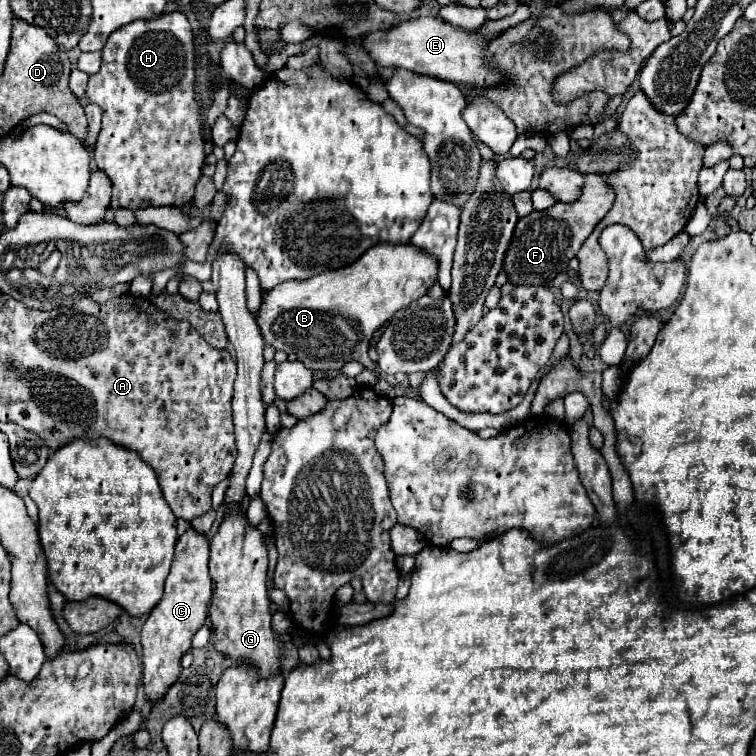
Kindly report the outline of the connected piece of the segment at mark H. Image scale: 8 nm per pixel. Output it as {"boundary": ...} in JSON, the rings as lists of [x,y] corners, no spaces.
{"boundary":[[[165,13],[147,25],[135,21],[129,23],[127,27],[121,27],[119,31],[113,31],[109,41],[103,47],[103,63],[99,73],[91,75],[89,87],[87,87],[87,97],[97,103],[103,109],[103,123],[101,123],[101,133],[95,143],[95,165],[99,171],[103,171],[113,187],[111,195],[111,209],[115,211],[117,207],[125,207],[131,211],[137,209],[147,209],[147,207],[183,207],[193,199],[195,183],[201,177],[201,167],[205,161],[205,151],[203,151],[203,139],[201,139],[201,123],[199,123],[199,105],[195,101],[195,47],[193,47],[193,33],[189,27],[189,21],[183,13]]]}

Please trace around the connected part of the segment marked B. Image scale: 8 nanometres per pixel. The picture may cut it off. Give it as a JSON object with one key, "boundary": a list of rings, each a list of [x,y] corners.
{"boundary":[[[377,243],[347,267],[329,273],[319,273],[299,283],[287,281],[271,289],[263,297],[257,323],[267,343],[271,343],[277,351],[295,353],[297,359],[305,363],[311,371],[339,371],[349,361],[359,361],[367,369],[375,371],[375,363],[367,355],[373,333],[381,325],[385,325],[399,309],[427,295],[427,291],[437,283],[437,271],[439,259],[433,253],[421,251],[411,243]]]}

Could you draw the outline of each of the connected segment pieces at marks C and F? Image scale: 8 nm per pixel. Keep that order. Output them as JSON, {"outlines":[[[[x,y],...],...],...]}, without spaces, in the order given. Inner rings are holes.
{"outlines":[[[[187,529],[175,547],[171,571],[165,579],[165,593],[149,613],[141,631],[141,659],[143,659],[143,687],[149,703],[161,701],[169,687],[181,675],[181,657],[191,649],[191,639],[207,619],[207,607],[213,595],[213,581],[209,577],[209,543],[205,535]]],[[[597,175],[585,177],[583,195],[575,203],[555,203],[545,211],[533,211],[519,219],[515,227],[515,239],[507,251],[503,269],[513,285],[551,285],[551,281],[563,271],[563,267],[577,255],[589,233],[595,229],[613,207],[615,191]]]]}

